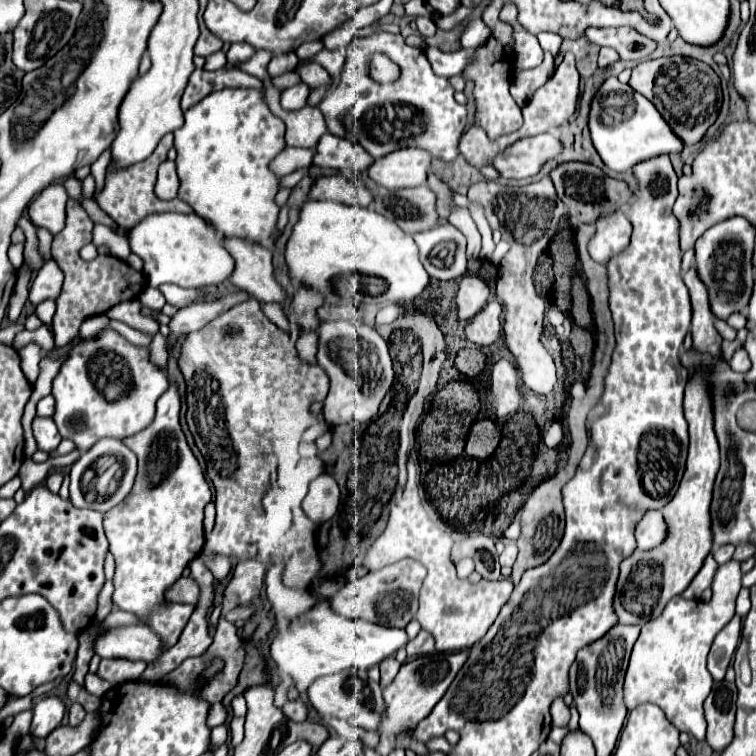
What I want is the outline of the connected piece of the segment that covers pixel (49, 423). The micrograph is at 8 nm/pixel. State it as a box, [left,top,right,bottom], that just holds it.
[33,418,61,454]

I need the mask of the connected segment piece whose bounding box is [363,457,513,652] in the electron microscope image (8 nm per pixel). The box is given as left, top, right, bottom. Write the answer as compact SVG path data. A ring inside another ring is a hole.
M409 457L407 473L403 500L396 501L391 498L388 503L391 510L389 524L363 556L363 566L367 566L369 570L379 570L403 558L419 560L427 568L427 578L423 580L419 594L419 610L415 614L421 628L433 634L439 652L467 650L479 638L483 638L483 634L495 622L501 606L511 596L513 582L509 578L501 578L501 580L479 580L473 584L469 580L457 578L455 565L450 558L453 528L447 522L443 522L435 506L430 504L417 457Z

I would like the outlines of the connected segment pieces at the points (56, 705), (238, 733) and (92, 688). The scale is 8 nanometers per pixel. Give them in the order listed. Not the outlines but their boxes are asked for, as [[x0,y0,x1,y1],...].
[[29,696,65,738],[231,718,243,746],[85,674,111,698]]

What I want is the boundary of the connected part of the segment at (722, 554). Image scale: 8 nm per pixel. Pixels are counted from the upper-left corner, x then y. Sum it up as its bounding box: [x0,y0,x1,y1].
[712,544,735,565]

